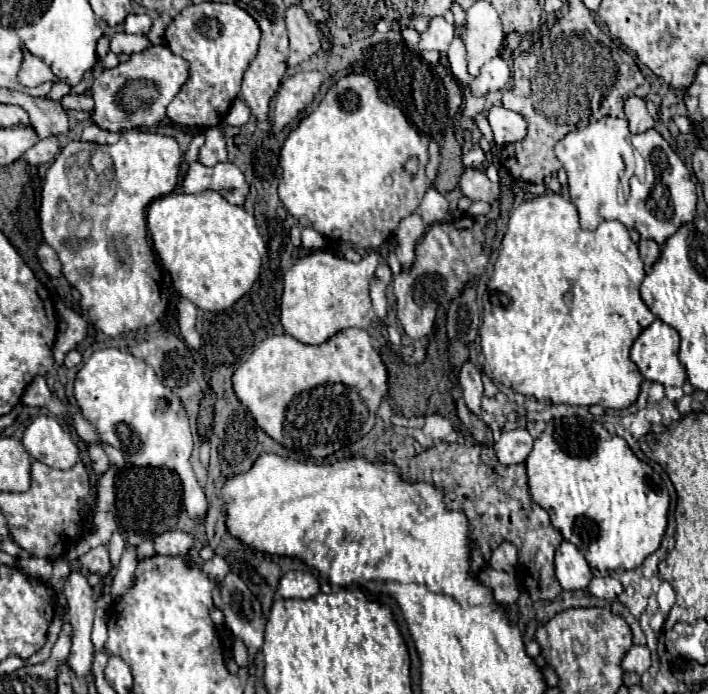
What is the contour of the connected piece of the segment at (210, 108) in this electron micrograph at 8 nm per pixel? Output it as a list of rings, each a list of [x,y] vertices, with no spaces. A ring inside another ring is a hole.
[[[200,2],[186,6],[166,28],[164,38],[174,54],[190,62],[190,80],[170,102],[168,116],[182,126],[218,126],[240,92],[242,74],[256,56],[260,26],[236,4]]]

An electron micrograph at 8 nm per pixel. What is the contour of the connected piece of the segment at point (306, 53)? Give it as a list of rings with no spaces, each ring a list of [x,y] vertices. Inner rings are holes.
[[[302,4],[288,6],[286,28],[288,28],[288,38],[290,38],[290,56],[288,56],[290,68],[314,56],[326,42],[326,36],[322,34],[318,22],[310,20]]]

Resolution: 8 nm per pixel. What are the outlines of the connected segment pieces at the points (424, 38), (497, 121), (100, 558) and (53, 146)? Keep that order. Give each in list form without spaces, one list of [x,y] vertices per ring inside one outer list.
[[[432,18],[430,26],[424,34],[420,34],[420,50],[436,50],[446,52],[454,38],[454,26],[448,24],[444,18]]]
[[[492,106],[488,110],[488,122],[494,132],[494,140],[498,146],[504,146],[508,142],[518,142],[526,134],[526,122],[520,118],[520,114],[506,110],[502,106]]]
[[[100,545],[96,548],[88,550],[80,560],[80,566],[88,572],[96,572],[100,576],[106,576],[112,568],[110,564],[110,558],[108,558],[108,547],[107,545]]]
[[[50,136],[50,138],[40,140],[36,146],[32,146],[22,158],[24,158],[28,164],[34,164],[34,166],[50,164],[50,162],[56,158],[58,150],[60,150],[58,138],[56,138],[56,136]]]

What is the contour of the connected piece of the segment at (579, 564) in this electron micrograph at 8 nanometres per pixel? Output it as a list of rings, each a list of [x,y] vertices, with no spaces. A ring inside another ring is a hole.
[[[562,542],[554,554],[554,572],[564,590],[582,590],[590,584],[592,572],[580,548],[572,542]]]

